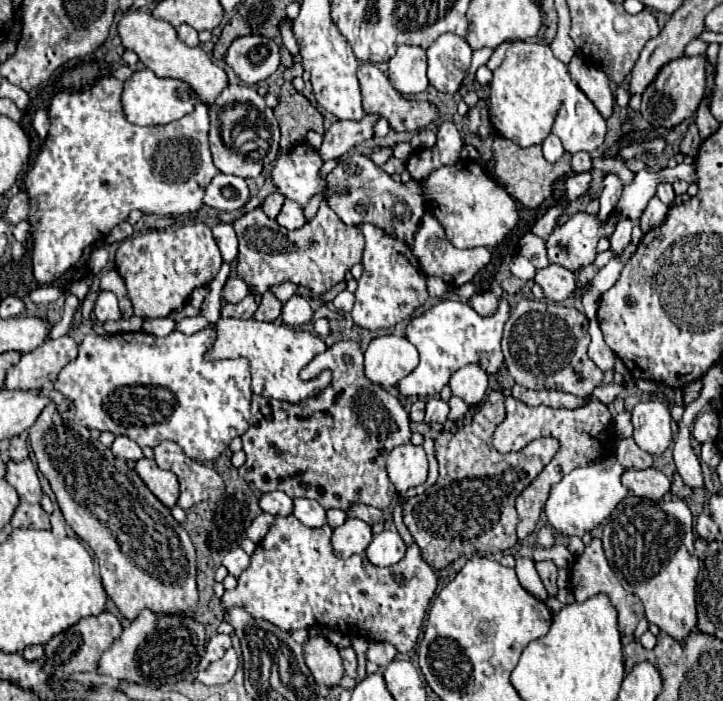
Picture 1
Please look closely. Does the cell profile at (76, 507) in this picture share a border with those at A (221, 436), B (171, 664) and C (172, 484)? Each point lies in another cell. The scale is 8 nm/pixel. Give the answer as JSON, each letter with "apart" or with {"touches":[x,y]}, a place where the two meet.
{"A":{"touches":[74,423]},"B":{"touches":[161,613]},"C":{"touches":[150,491]}}

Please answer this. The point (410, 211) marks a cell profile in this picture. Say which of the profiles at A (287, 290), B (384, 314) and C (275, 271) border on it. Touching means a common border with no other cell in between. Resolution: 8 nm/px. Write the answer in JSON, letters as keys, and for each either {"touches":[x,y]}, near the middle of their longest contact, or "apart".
{"A":"apart","B":{"touches":[386,232]},"C":{"touches":[338,216]}}

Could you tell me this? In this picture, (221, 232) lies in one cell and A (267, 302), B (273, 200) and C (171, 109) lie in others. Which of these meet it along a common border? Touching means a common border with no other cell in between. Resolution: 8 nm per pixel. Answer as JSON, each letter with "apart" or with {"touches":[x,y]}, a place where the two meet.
{"A":"apart","B":"apart","C":"apart"}

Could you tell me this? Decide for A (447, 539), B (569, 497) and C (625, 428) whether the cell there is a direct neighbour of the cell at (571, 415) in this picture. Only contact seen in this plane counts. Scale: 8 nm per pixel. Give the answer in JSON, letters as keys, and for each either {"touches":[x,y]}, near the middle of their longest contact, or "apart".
{"A":{"touches":[518,451]},"B":{"touches":[570,472]},"C":{"touches":[613,427]}}

